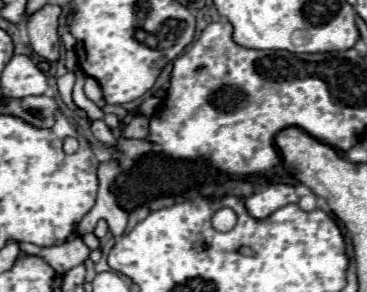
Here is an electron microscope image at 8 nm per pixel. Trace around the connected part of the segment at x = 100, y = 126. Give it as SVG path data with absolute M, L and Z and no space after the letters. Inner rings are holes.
M92 121L92 133L104 147L116 147L116 137L112 135L110 127L104 121Z

